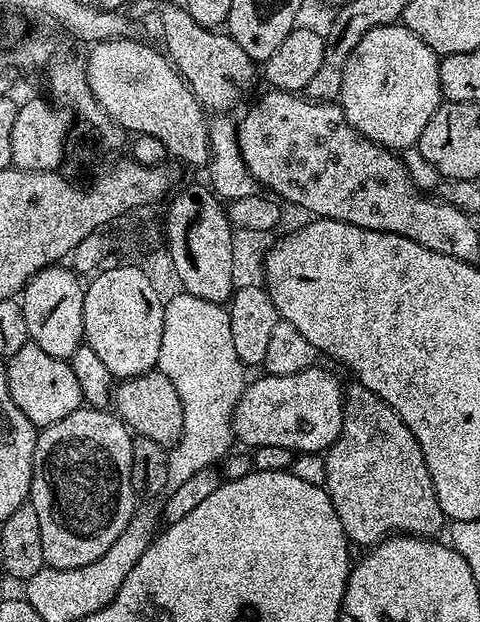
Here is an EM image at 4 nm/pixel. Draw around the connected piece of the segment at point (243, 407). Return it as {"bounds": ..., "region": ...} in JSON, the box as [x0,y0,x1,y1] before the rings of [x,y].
{"bounds":[234,365,344,453],"region":[[[322,365],[295,375],[268,375],[247,382],[234,410],[234,437],[246,449],[284,445],[295,453],[325,453],[342,436],[344,383]]]}

